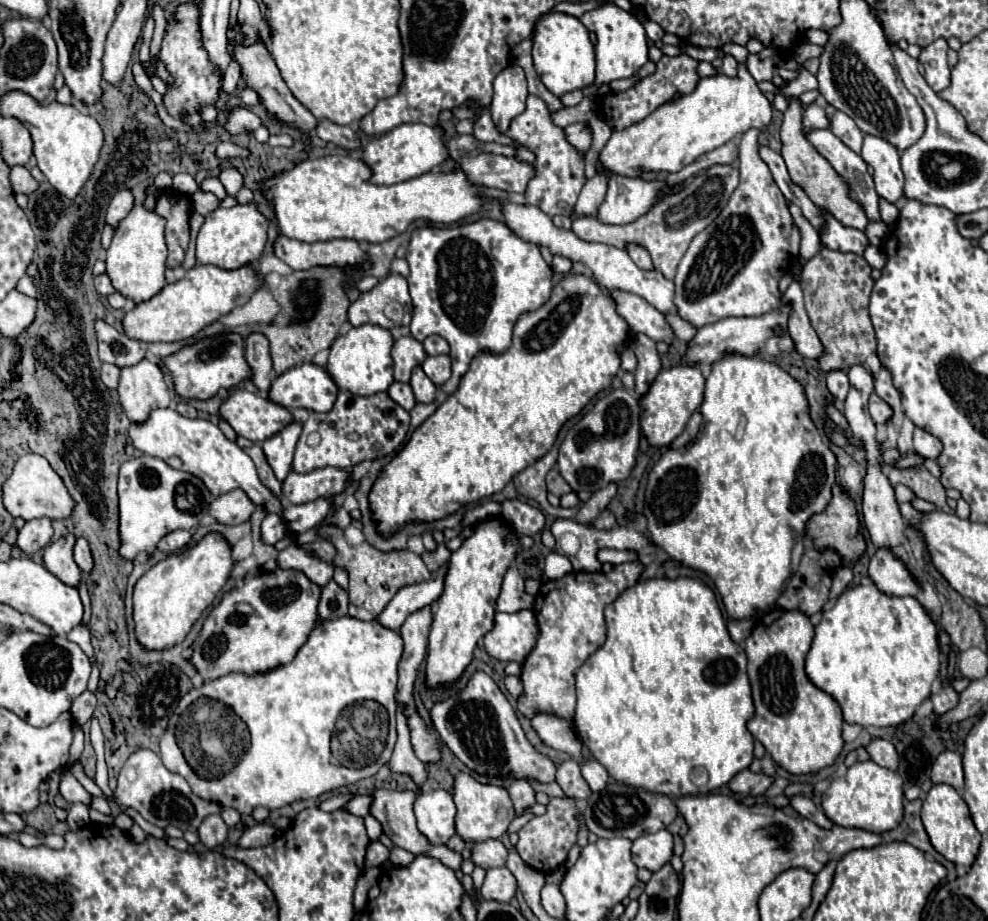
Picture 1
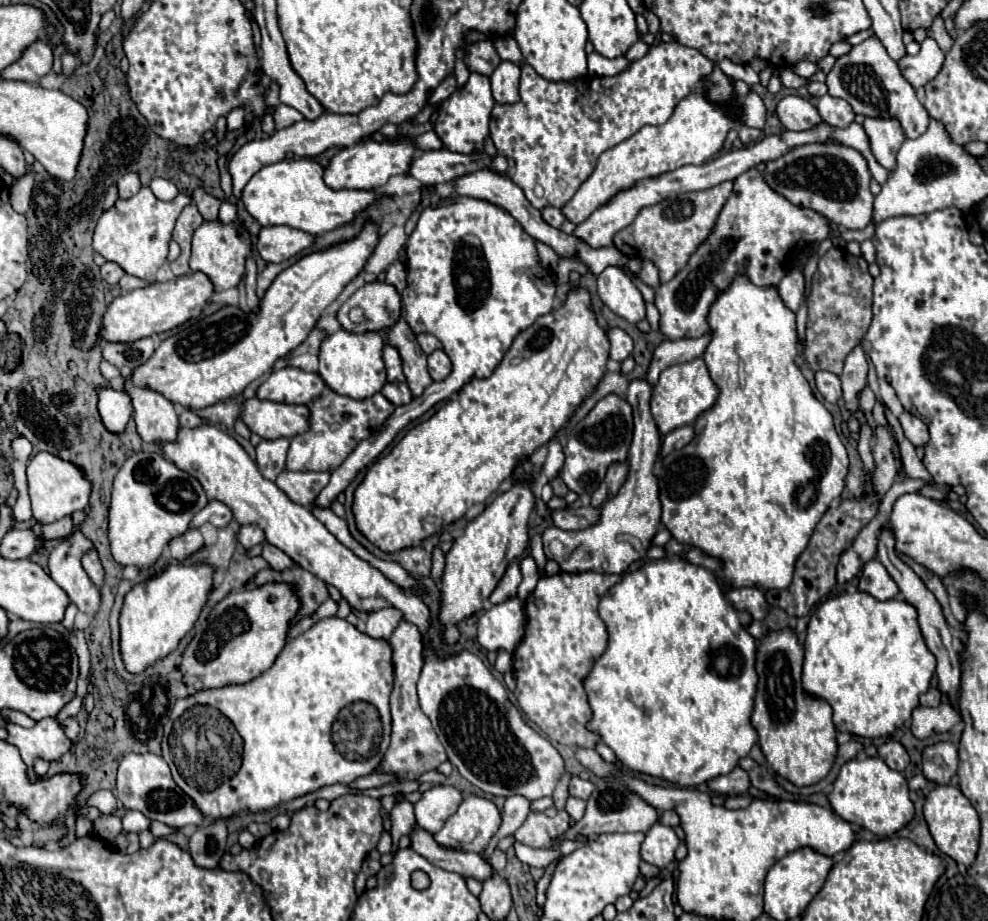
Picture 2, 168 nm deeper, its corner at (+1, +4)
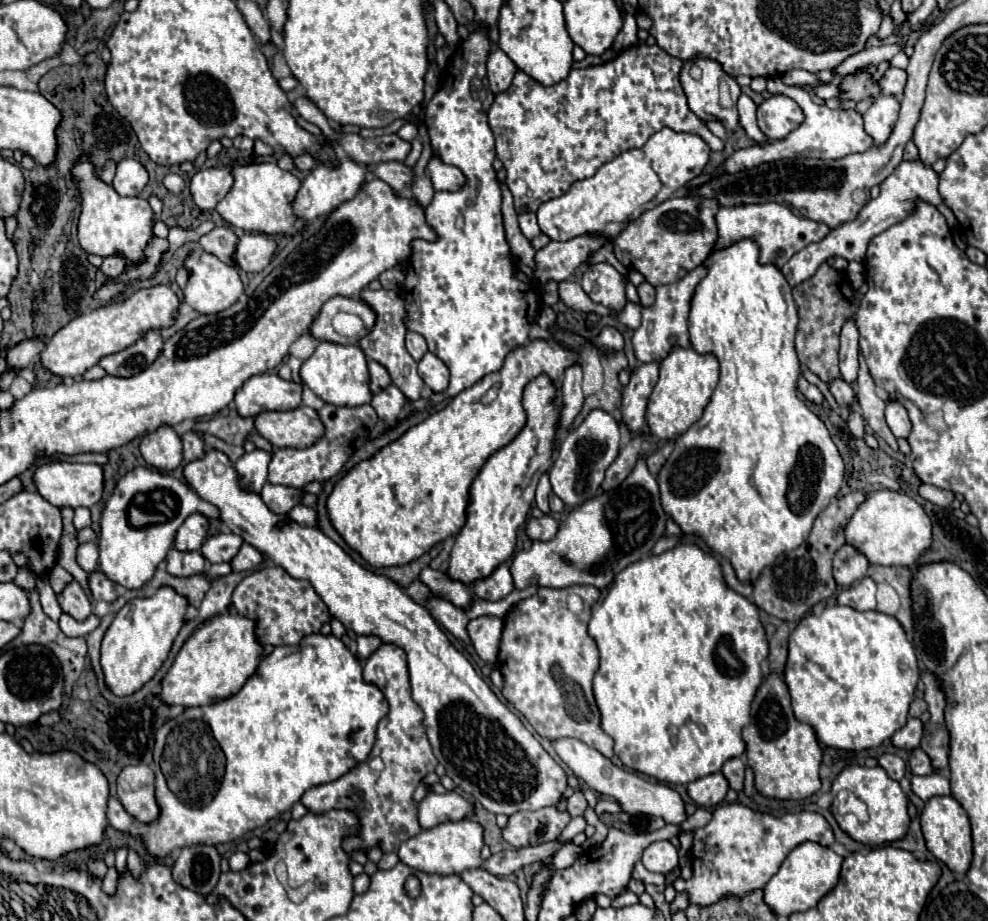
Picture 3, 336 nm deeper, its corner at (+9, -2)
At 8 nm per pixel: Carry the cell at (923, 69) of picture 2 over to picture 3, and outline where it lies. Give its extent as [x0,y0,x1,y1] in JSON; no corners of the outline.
[878,67,906,97]

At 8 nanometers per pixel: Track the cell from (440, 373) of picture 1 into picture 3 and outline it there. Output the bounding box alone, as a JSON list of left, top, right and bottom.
[418,351,450,393]

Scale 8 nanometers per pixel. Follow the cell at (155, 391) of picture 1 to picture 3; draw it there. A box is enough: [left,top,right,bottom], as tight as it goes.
[140,427,182,471]

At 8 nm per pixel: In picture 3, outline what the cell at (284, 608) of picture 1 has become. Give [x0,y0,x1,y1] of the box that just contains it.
[162,611,262,707]

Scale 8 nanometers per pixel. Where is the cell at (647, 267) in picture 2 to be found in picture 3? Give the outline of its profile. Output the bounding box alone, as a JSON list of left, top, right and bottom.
[638,283,656,307]

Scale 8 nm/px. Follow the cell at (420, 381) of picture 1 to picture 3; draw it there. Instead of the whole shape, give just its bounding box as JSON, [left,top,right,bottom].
[360,289,424,401]

